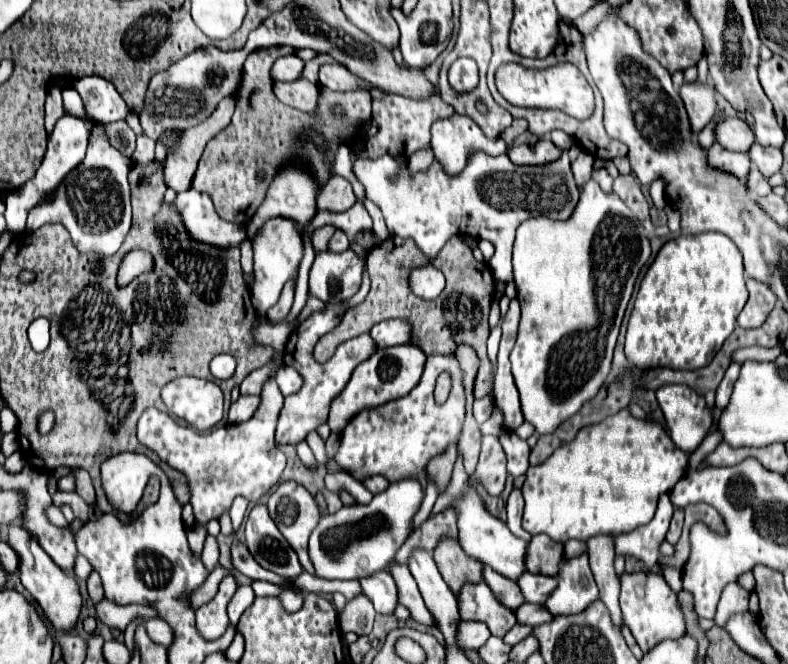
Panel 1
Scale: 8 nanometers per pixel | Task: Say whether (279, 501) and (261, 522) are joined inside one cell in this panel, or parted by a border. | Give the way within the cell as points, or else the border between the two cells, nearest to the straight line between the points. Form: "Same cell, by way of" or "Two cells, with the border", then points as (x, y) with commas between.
Two cells, with the border (267, 505), (270, 518), (276, 523), (278, 530), (280, 530), (286, 542), (292, 547), (292, 550), (298, 555), (303, 571)

